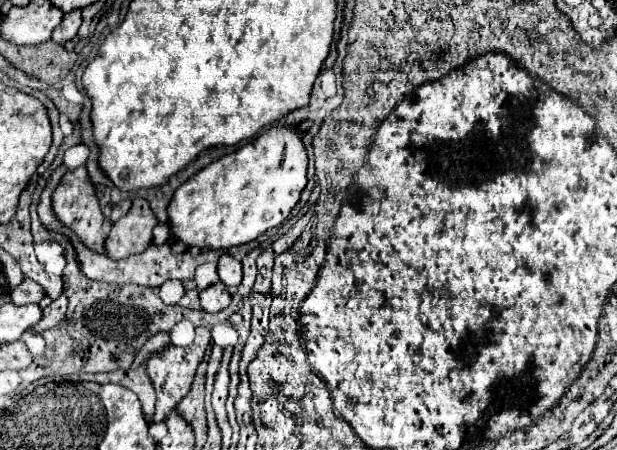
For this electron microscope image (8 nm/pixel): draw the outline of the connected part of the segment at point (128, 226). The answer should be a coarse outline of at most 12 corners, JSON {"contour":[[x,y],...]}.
{"contour":[[136,198],[104,242],[110,258],[144,252],[158,224]]}

